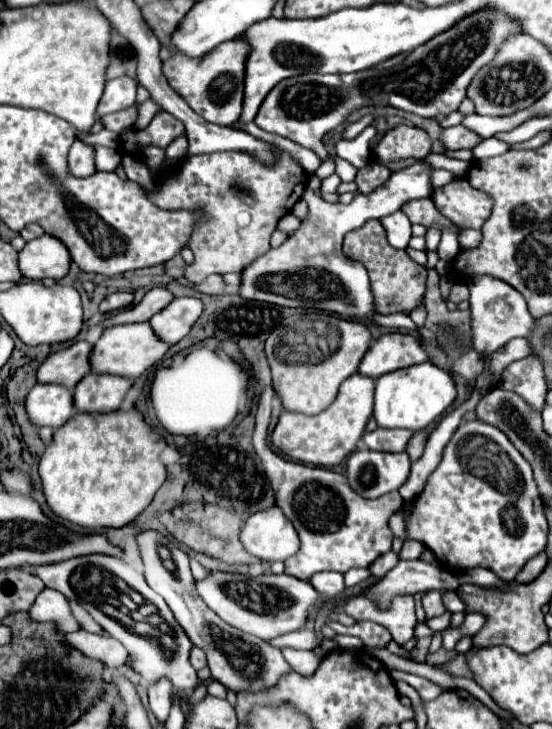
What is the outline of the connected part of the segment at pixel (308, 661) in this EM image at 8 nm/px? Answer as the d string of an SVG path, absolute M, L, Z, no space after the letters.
M281 648L285 660L289 664L293 664L295 672L301 674L301 676L311 676L319 662L321 662L321 656L315 656L313 652L307 652L307 650L295 650L295 648Z

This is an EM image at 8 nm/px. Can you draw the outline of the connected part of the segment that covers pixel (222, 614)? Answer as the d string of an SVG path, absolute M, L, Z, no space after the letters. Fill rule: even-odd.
M209 572L203 580L195 580L195 588L197 588L197 594L199 598L213 610L217 612L217 616L221 620L225 620L227 624L243 630L243 632L249 632L249 634L255 634L255 636L261 636L263 640L271 640L271 638L277 638L281 634L287 634L287 632L293 632L297 628L301 628L307 620L307 614L311 610L311 606L315 604L317 600L317 592L311 584L307 584L305 580L299 580L295 576L289 576L289 574L261 574L261 576L247 576L247 574L229 574L229 572Z

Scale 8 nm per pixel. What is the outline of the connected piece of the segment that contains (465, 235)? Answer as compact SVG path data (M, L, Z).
M461 230L461 234L459 234L459 248L461 250L477 248L479 242L481 242L481 232L479 230Z

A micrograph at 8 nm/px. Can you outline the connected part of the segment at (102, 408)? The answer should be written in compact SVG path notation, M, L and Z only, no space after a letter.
M89 372L75 386L75 408L79 412L107 412L117 410L133 386L133 380L121 376L101 376L97 372Z

